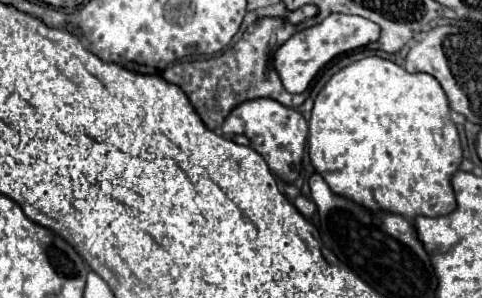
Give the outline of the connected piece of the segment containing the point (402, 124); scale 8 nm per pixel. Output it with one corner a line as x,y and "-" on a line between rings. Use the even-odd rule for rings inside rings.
377,55
363,57
359,61
349,63
341,71
337,71
327,81
327,85
319,91
319,95
315,99
311,119
309,119
309,157
311,157
311,163
319,173
323,173
323,179
327,181
327,185
331,185
333,193
339,193
343,197
351,197
353,201
359,201
359,205
367,205
367,209
371,209
371,211
391,211
391,213
399,213
407,219
413,219
417,215
425,215
425,217
447,215
455,209
451,175
461,165
461,141
459,141
457,127
451,121
449,113
451,113
451,109
449,109
447,95
445,95
443,87
439,85
439,81
433,75
429,75
429,73
407,73
401,65
393,63
391,59
383,59
383,57
377,57

